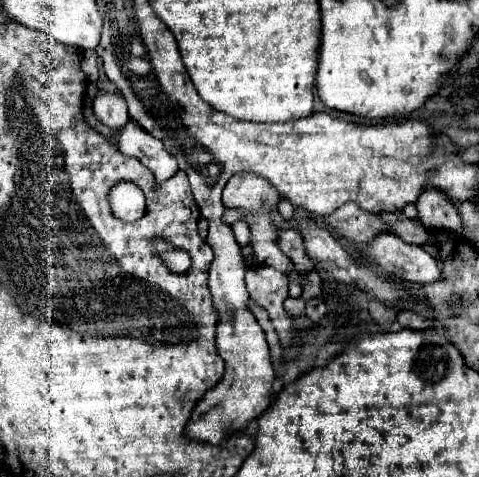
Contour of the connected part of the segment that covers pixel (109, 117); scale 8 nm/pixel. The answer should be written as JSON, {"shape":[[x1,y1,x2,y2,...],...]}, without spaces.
{"shape":[[101,90,93,100,93,112,95,116,109,128,119,130,127,124,127,104,119,92,107,92]]}

